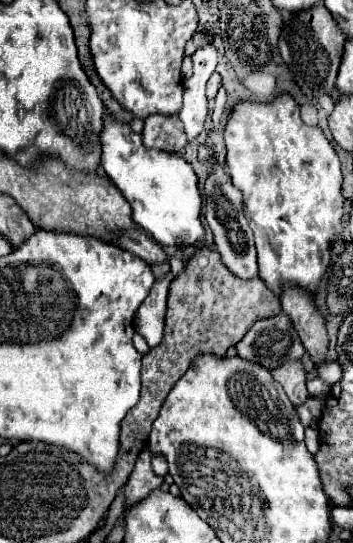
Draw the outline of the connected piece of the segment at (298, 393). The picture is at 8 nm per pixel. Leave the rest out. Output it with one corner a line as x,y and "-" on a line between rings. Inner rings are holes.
286,362
280,368
272,372
274,380
282,384
286,396
292,400
294,406
300,406
308,400
308,390
306,390
306,370
302,368
300,362

